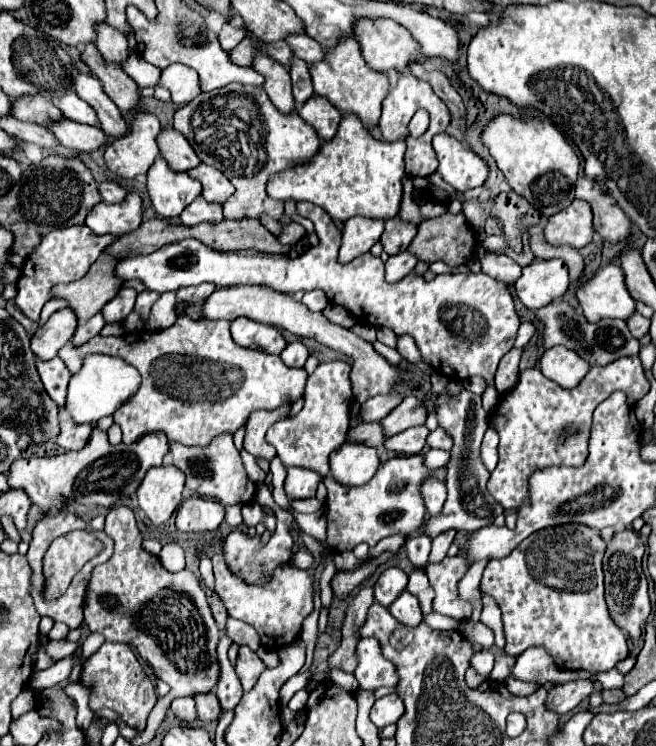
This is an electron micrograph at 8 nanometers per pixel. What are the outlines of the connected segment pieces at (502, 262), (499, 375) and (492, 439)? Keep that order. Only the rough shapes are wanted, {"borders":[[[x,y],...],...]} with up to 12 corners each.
{"borders":[[[486,256],[482,262],[482,272],[514,282],[520,266],[508,256]],[[512,348],[496,370],[496,390],[510,392],[518,380],[520,348]],[[486,430],[482,460],[490,472],[498,462],[498,432]]]}

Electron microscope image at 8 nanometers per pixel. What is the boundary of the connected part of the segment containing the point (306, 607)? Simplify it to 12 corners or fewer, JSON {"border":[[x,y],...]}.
{"border":[[214,554],[216,594],[262,646],[292,644],[314,609],[312,580],[288,562],[252,586]]}

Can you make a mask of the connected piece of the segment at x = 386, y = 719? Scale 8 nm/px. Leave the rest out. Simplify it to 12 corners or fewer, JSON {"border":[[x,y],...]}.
{"border":[[398,694],[372,706],[370,718],[382,730],[404,714]]}

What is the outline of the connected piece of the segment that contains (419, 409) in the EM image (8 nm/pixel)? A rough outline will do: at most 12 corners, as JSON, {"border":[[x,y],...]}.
{"border":[[408,396],[384,420],[384,434],[394,436],[422,426],[428,410]]}

